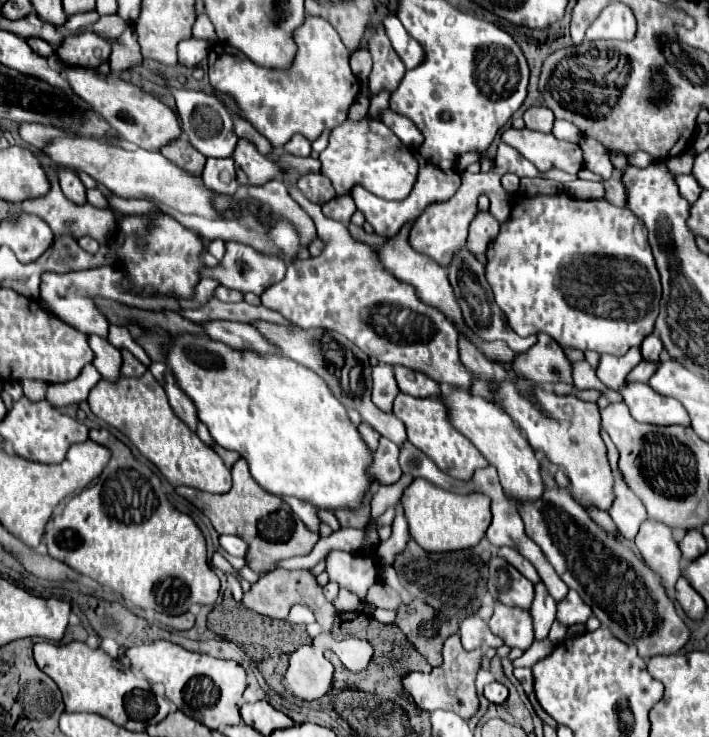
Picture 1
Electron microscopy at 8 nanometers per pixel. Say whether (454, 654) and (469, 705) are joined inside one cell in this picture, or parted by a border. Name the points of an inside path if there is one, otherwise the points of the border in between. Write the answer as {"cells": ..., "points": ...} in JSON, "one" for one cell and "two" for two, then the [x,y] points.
{"cells":"one","points":[[456,674]]}

